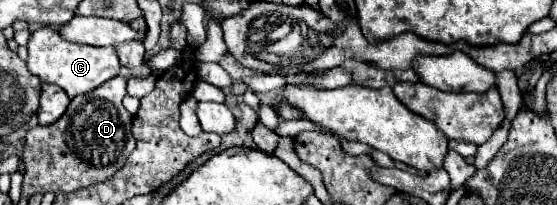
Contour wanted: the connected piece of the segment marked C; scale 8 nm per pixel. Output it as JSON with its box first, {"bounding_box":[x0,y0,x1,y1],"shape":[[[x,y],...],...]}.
{"bounding_box":[28,27,120,99],"shape":[[[40,27],[28,39],[28,71],[40,77],[42,83],[54,83],[66,91],[70,99],[86,95],[88,91],[100,87],[108,79],[116,77],[120,71],[120,59],[114,47],[88,47],[80,43],[66,41],[58,29]]]}

